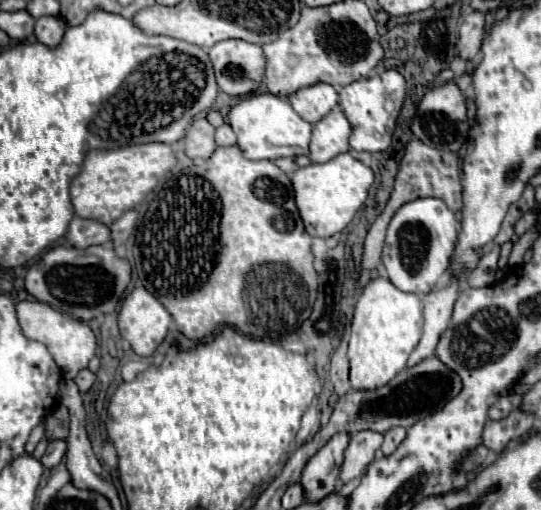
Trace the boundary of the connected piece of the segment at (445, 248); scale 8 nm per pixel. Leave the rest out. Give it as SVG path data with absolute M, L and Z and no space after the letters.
M427 197L405 203L393 215L387 227L387 239L381 255L389 281L397 289L417 295L433 291L451 265L455 241L457 241L457 219L455 213L441 199Z

